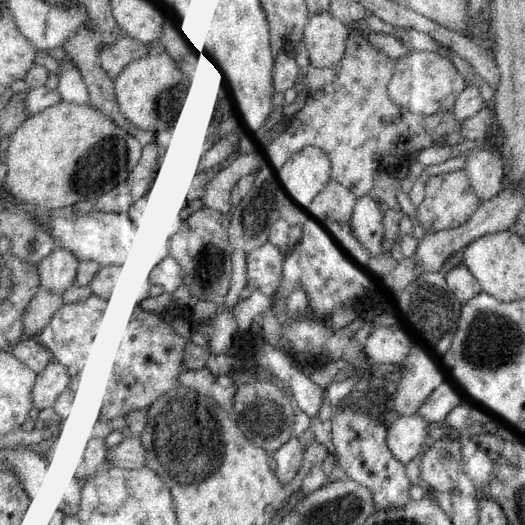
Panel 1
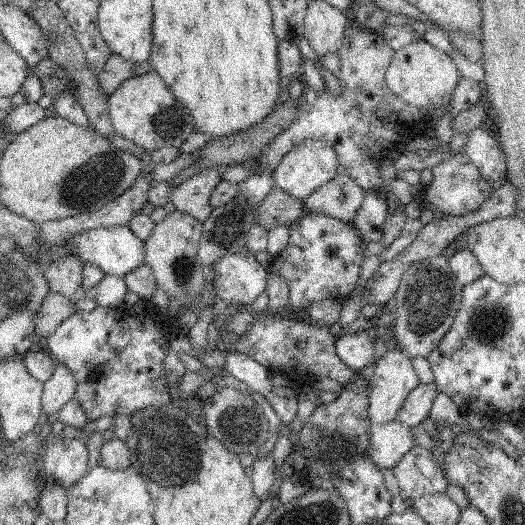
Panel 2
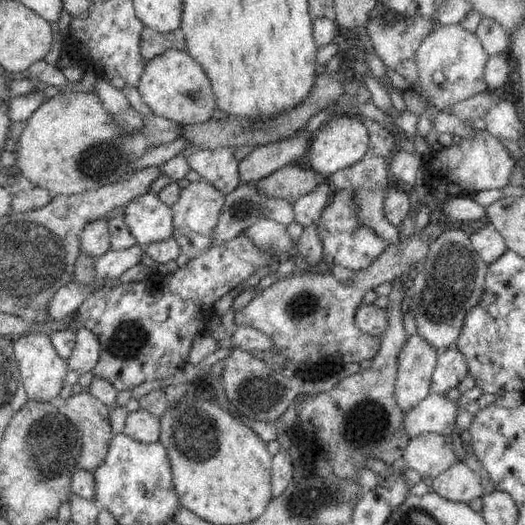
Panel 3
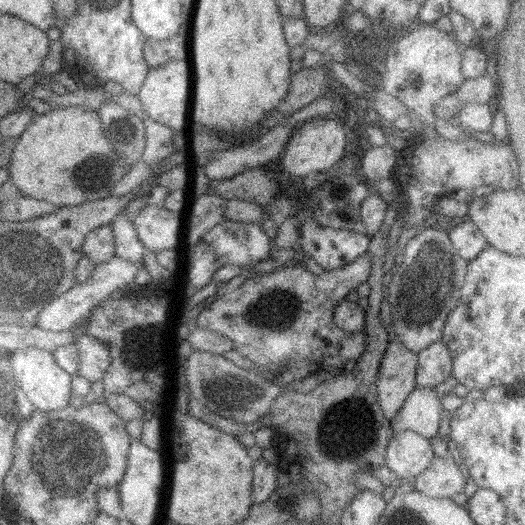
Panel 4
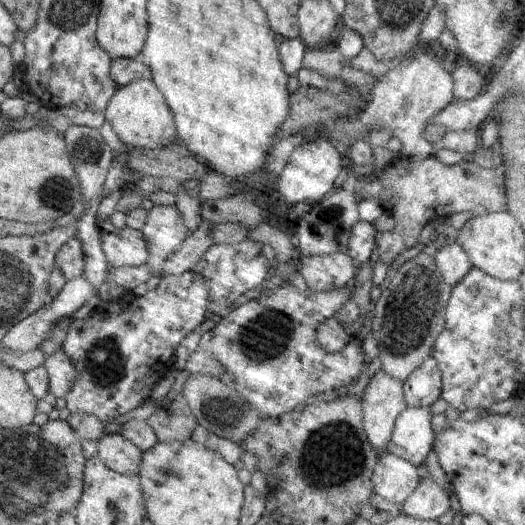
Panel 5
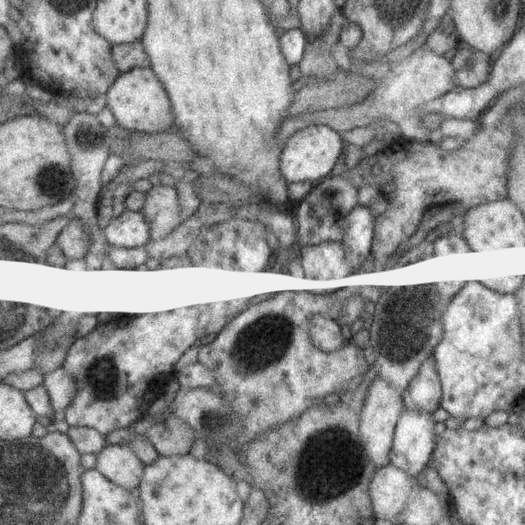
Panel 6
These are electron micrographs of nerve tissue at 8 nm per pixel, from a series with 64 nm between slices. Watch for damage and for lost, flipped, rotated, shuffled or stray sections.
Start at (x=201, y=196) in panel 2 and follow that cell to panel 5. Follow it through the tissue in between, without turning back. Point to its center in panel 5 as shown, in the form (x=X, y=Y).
(x=190, y=206)

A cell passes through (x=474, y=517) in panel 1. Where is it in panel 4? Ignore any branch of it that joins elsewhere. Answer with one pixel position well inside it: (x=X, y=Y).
(x=442, y=480)

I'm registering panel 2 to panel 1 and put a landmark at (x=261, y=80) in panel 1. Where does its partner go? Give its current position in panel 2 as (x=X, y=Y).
(x=265, y=64)

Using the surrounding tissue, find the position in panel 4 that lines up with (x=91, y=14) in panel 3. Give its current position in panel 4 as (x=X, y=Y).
(x=91, y=24)

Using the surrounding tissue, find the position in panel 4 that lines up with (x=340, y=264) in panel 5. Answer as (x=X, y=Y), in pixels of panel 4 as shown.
(x=348, y=241)

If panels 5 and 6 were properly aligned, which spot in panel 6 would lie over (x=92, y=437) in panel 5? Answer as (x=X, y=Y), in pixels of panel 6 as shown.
(x=92, y=449)

